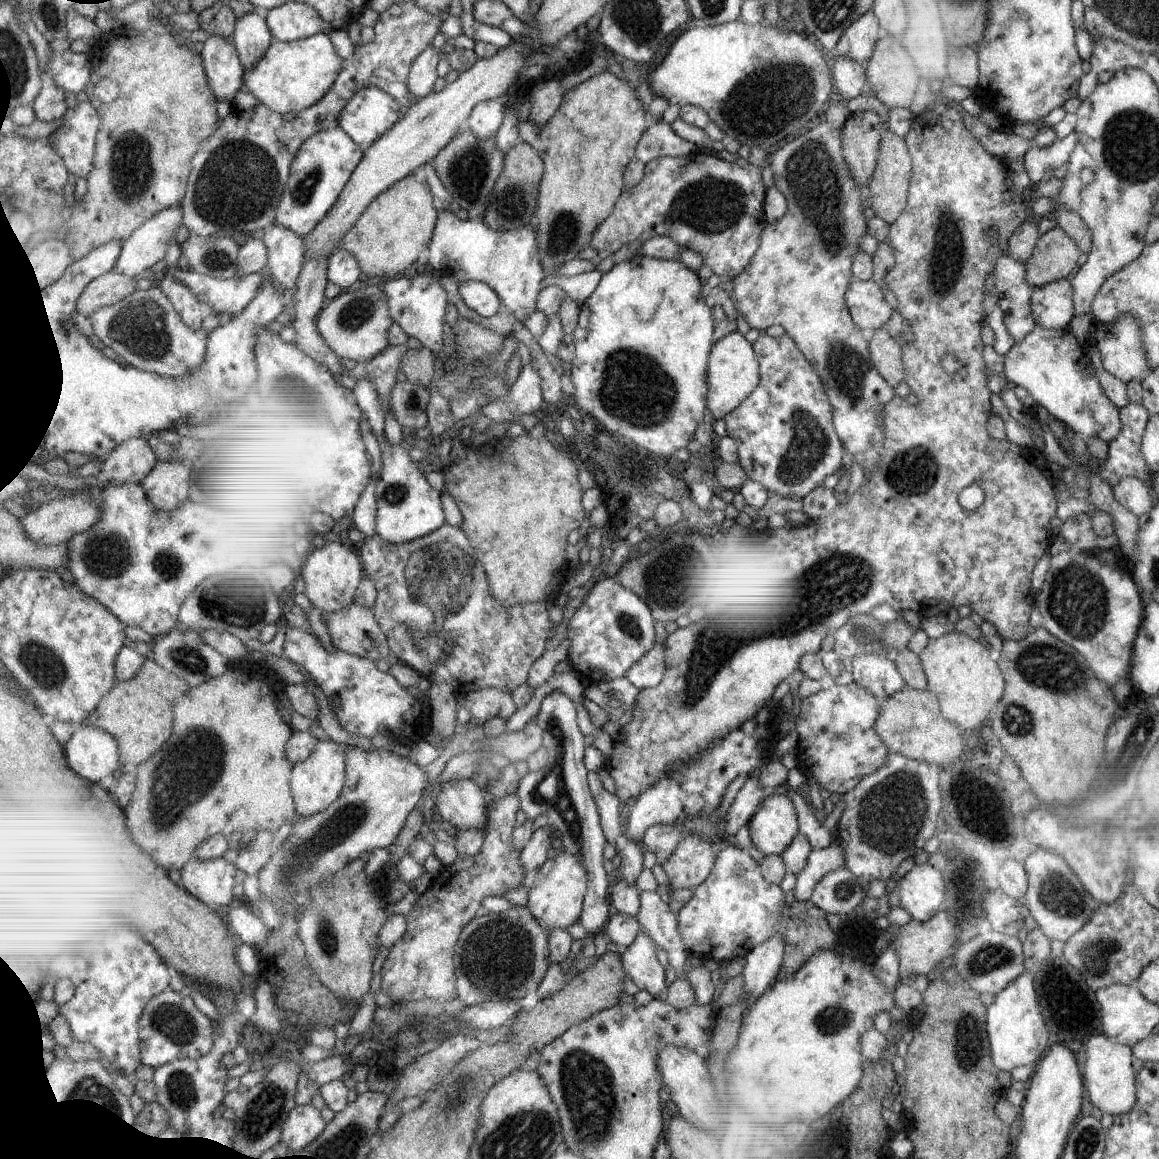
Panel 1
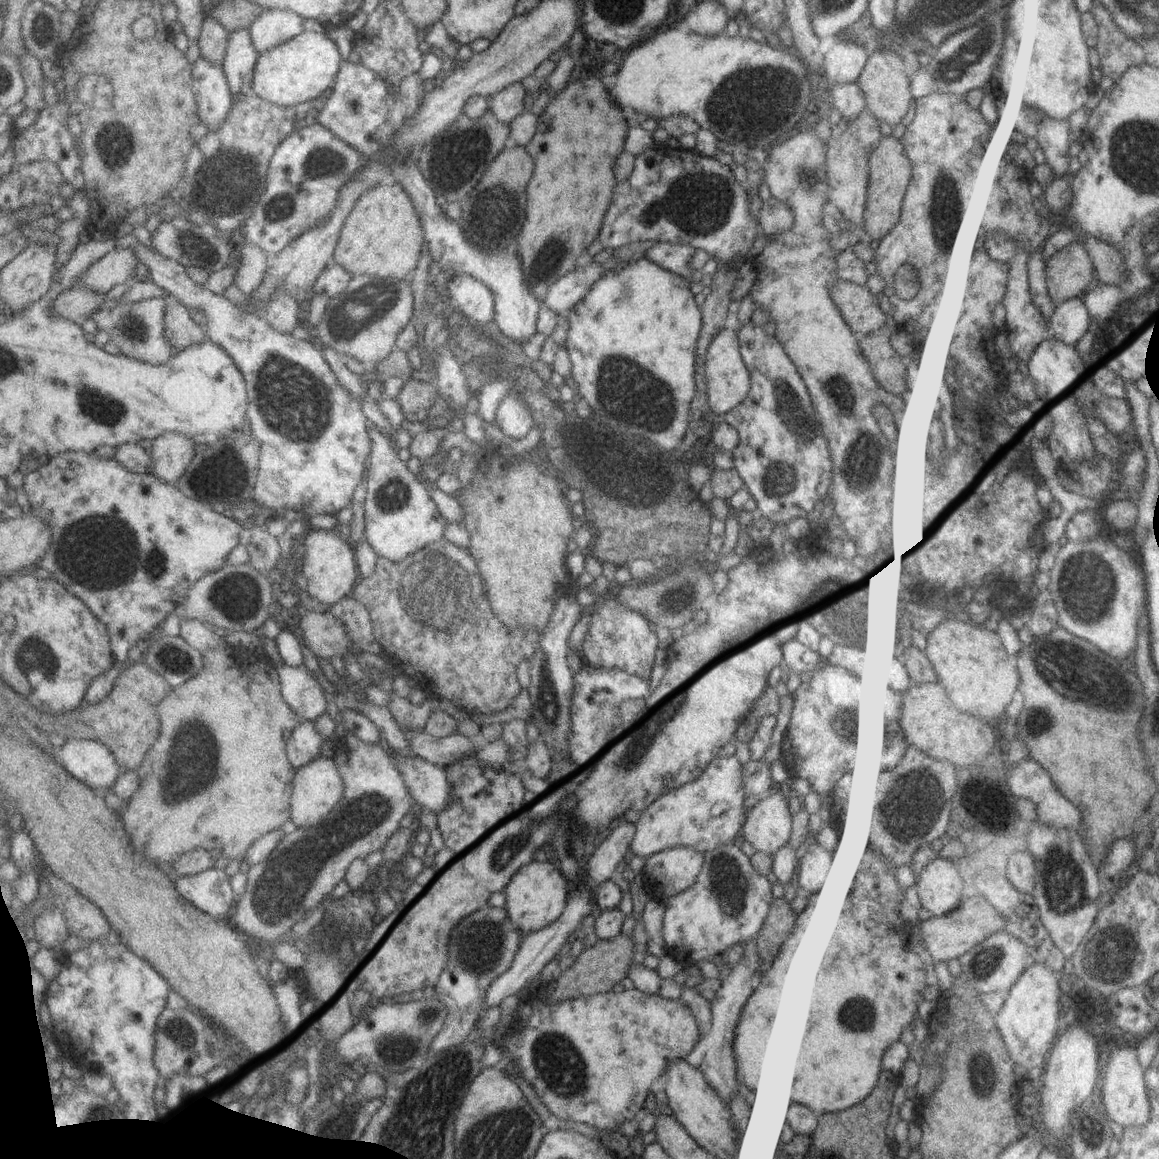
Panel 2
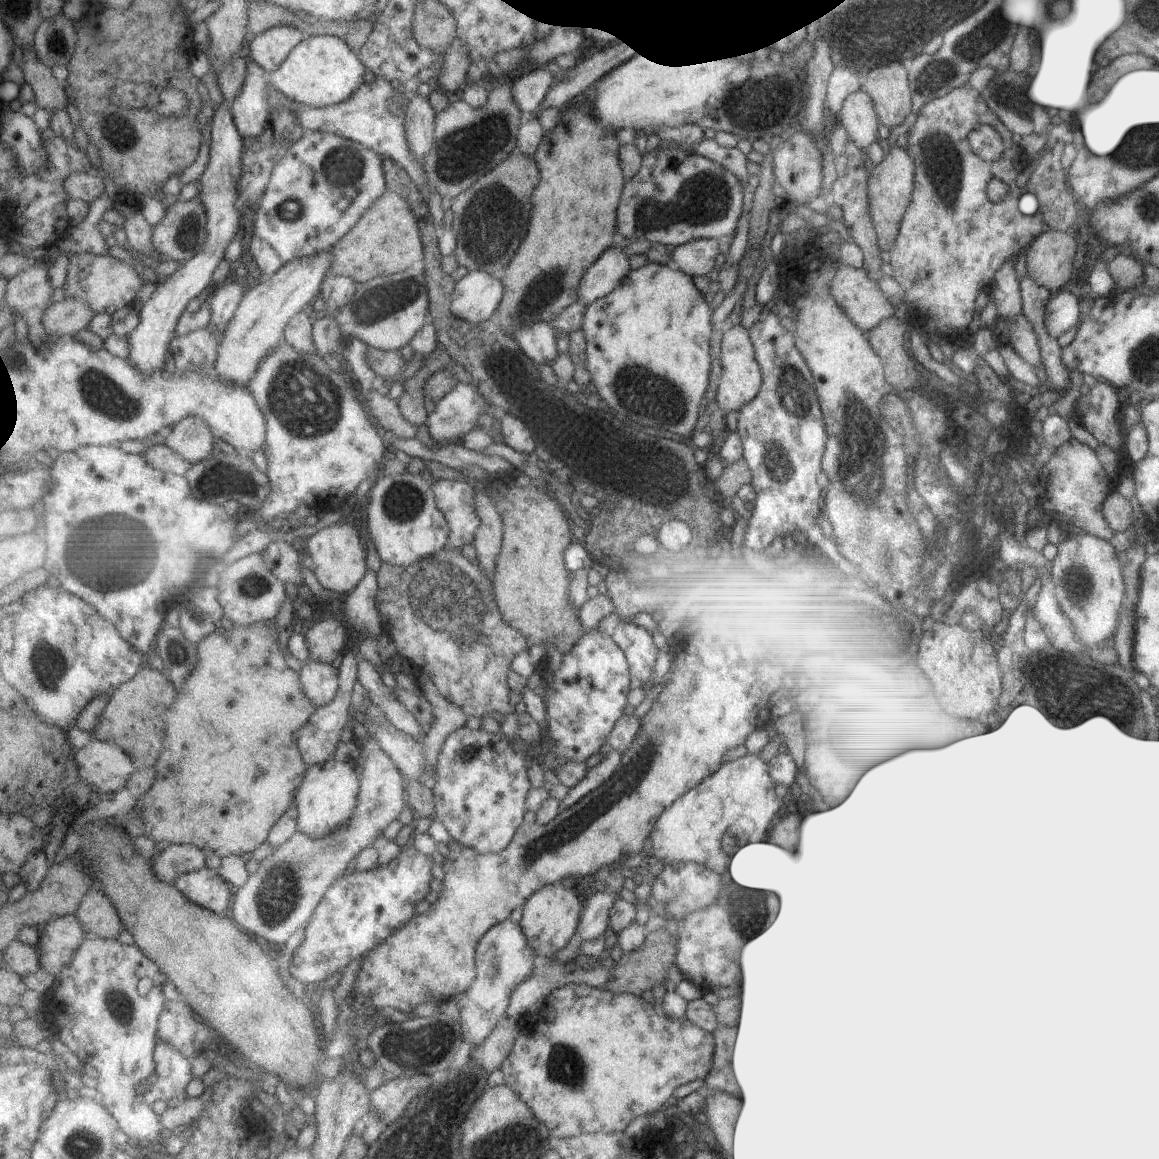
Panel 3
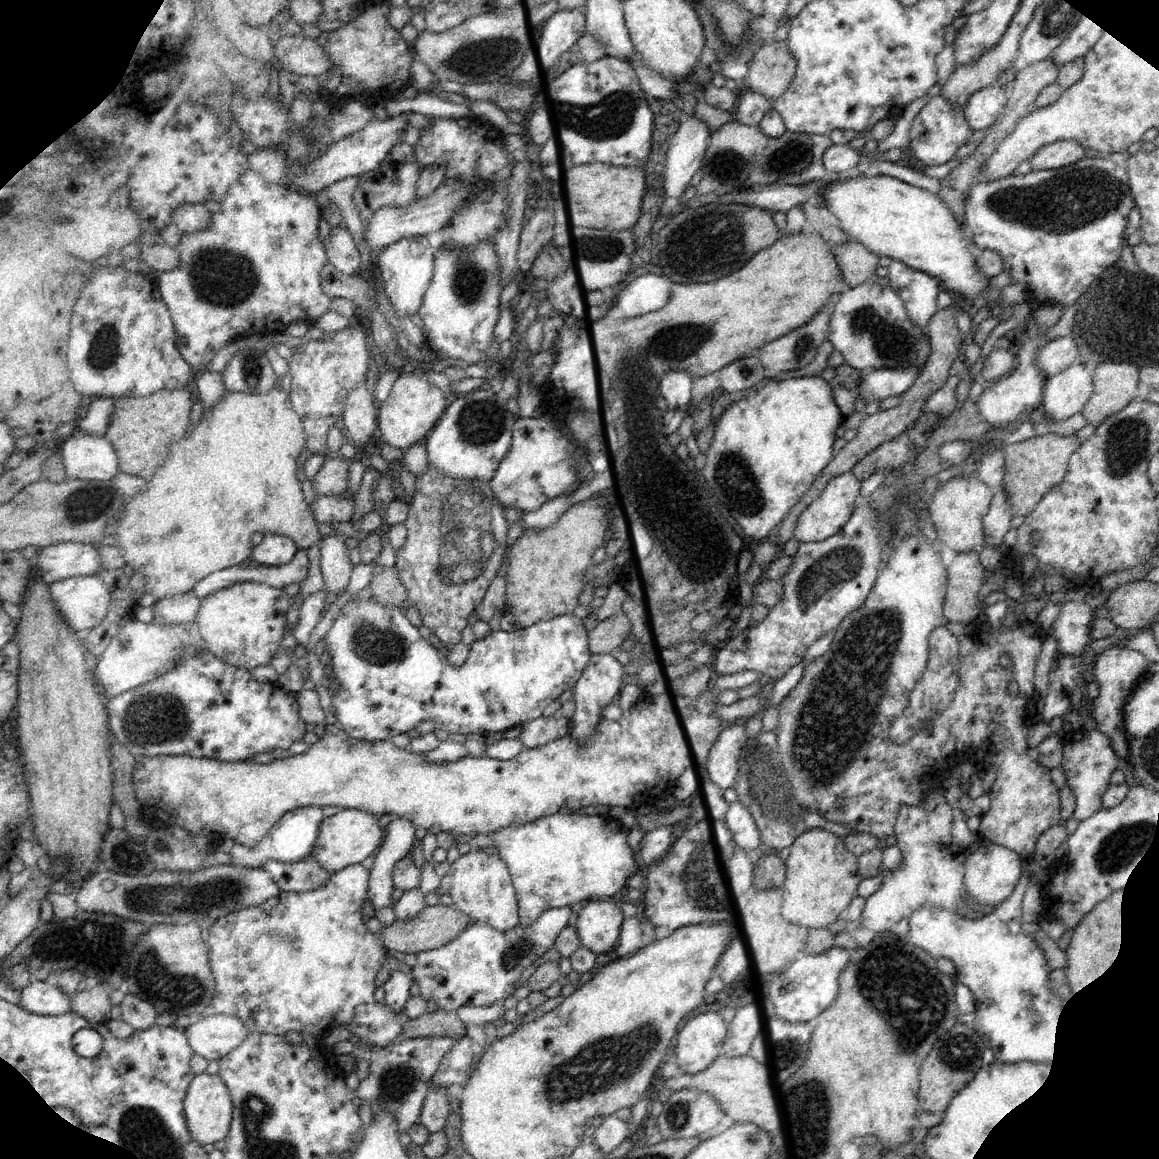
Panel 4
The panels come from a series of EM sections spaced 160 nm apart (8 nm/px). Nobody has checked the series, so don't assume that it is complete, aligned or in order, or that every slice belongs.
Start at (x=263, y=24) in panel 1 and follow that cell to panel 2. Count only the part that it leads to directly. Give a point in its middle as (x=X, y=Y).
(x=241, y=62)

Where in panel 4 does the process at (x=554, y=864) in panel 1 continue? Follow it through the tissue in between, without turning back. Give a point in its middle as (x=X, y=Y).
(x=348, y=838)

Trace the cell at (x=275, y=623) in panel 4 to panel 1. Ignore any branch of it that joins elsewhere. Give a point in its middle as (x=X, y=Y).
(x=318, y=783)

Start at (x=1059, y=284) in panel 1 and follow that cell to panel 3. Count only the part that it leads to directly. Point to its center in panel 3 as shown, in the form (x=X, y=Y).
(x=1061, y=313)

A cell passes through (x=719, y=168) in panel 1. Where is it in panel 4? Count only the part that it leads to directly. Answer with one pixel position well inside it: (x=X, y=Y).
(x=871, y=330)

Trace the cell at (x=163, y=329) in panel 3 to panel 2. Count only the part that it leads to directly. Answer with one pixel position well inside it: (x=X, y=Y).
(x=214, y=98)

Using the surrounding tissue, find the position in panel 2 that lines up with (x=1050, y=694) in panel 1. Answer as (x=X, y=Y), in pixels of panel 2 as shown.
(x=1066, y=691)

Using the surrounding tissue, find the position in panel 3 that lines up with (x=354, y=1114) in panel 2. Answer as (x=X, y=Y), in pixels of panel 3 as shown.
(x=369, y=1123)

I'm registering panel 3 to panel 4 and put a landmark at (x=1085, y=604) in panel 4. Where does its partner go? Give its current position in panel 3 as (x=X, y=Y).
(x=1001, y=293)

